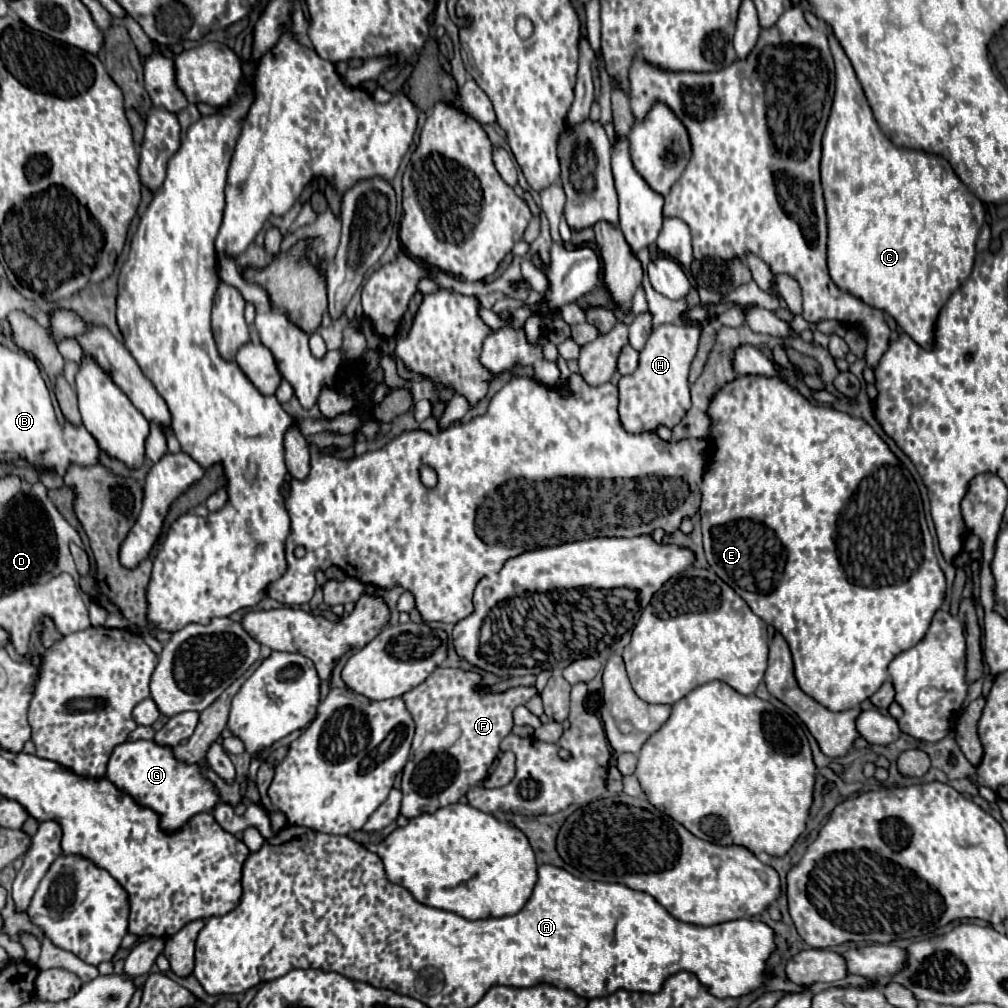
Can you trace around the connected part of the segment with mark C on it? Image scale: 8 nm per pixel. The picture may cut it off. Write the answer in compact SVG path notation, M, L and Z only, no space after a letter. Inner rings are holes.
M827 27L827 31L829 47L835 61L835 99L823 135L821 157L821 183L829 223L829 275L839 289L855 295L873 309L887 311L897 321L897 325L923 349L933 349L935 323L949 293L943 289L941 283L943 279L961 283L971 275L975 259L975 241L981 225L985 223L985 207L959 181L953 167L943 157L915 149L895 147L881 133L861 89L861 83L855 77L849 57L835 39L831 27ZM937 257L947 259L951 275L943 277L939 273L939 265L935 265Z

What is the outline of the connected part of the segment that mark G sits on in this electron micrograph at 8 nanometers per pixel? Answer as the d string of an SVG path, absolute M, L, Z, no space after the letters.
M125 741L117 745L107 763L107 779L133 797L135 803L159 815L159 827L167 835L177 833L199 813L211 813L219 803L215 785L201 773L197 763L179 761L173 749L155 741Z

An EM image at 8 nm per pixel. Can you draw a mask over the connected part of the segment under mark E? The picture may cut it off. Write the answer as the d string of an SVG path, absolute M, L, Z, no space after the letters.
M781 375L735 377L711 397L707 415L711 417L711 427L707 433L711 447L707 451L699 513L703 527L703 547L711 569L721 575L721 579L725 579L725 583L729 583L729 587L733 587L733 591L741 595L741 599L745 599L755 615L759 615L767 625L773 625L787 639L795 661L795 679L809 697L831 711L847 711L859 707L885 683L885 679L889 677L887 665L891 663L891 659L923 639L933 615L939 611L945 599L945 575L933 553L933 539L927 529L925 511L915 479L893 455L887 443L863 419L851 417L849 413L837 411L833 407L811 403Z

